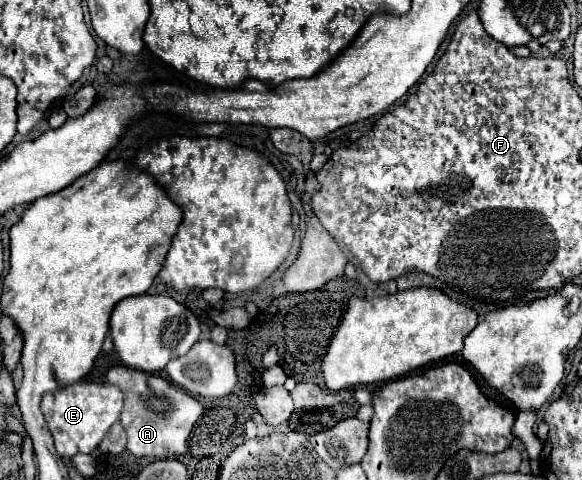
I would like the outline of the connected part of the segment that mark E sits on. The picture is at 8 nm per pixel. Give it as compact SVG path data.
M73 383L57 393L45 393L41 399L41 411L47 427L55 439L55 451L61 457L77 453L93 453L101 443L107 429L119 421L123 409L123 393L117 387L105 383Z

